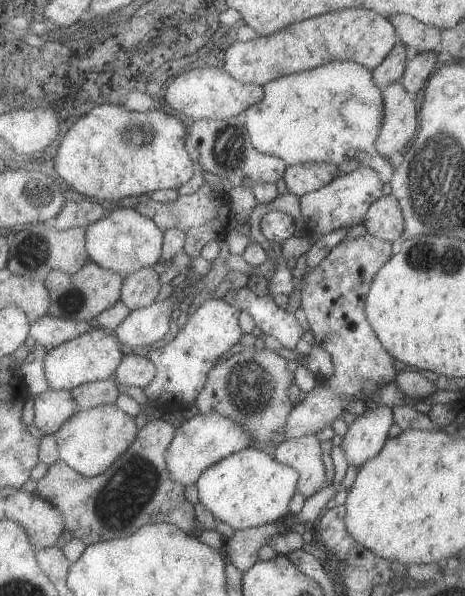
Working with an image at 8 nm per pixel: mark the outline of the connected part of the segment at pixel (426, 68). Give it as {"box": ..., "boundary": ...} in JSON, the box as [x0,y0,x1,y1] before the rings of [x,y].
{"box":[400,51,437,96],"boundary":[[[424,51],[408,60],[400,82],[412,96],[426,86],[428,78],[431,77],[430,74],[432,74],[432,70],[436,66],[437,56],[437,52]]]}

